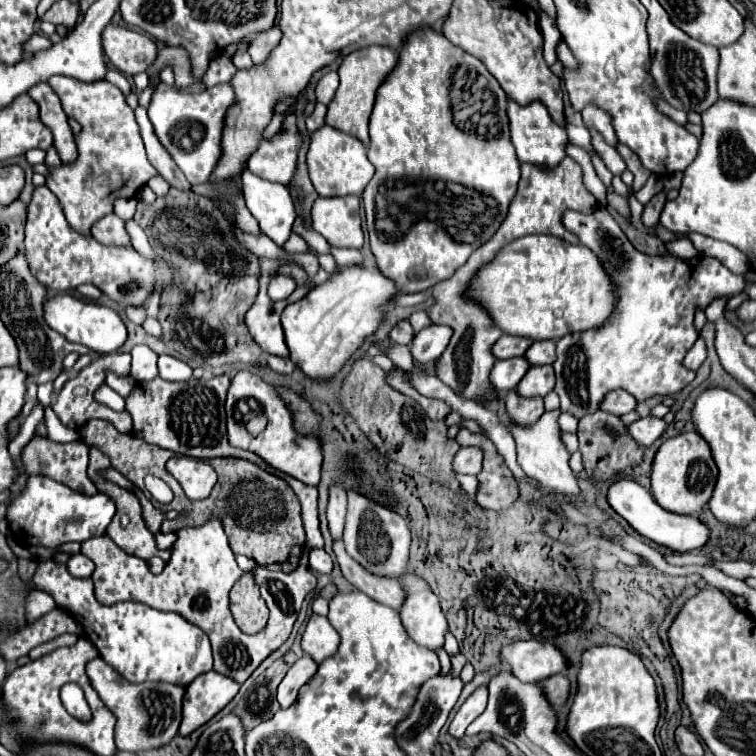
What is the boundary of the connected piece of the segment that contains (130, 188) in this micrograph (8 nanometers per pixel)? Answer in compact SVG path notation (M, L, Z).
M65 75L51 77L49 85L59 95L67 117L73 117L81 123L81 133L75 137L79 157L75 163L49 169L49 175L45 177L47 187L59 199L71 229L75 229L79 235L91 235L91 225L113 213L113 203L119 197L135 197L135 193L151 177L159 175L159 171L155 171L155 167L149 163L133 109L125 103L125 95L115 85L105 79L83 83Z

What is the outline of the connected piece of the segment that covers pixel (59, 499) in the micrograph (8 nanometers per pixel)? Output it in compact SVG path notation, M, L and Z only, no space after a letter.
M29 477L25 491L9 505L7 523L21 545L57 547L67 541L85 541L103 535L115 515L115 503L105 493L83 495L49 477Z

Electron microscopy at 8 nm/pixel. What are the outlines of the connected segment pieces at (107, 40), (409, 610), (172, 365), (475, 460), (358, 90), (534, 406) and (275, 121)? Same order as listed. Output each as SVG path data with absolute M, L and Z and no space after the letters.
M107 25L103 31L103 49L109 61L125 75L137 75L147 71L155 57L157 45L143 33Z
M407 571L399 577L403 591L407 591L407 601L403 601L403 609L399 611L401 623L411 639L431 651L443 645L443 637L447 633L447 621L441 613L439 599L427 585L427 581L413 571Z
M159 355L157 367L159 367L159 377L167 381L187 381L193 375L193 369L185 361L175 359L171 355Z
M461 447L453 457L453 469L465 475L477 475L481 469L483 453L477 447Z
M371 45L371 47L353 51L347 57L343 57L343 63L339 67L341 83L339 83L337 93L335 93L335 99L329 105L325 123L339 129L339 131L355 135L359 141L363 141L367 145L369 143L369 115L371 115L373 103L375 103L377 89L387 79L387 75L395 69L397 59L399 59L399 53L395 49L383 47L383 45L381 47Z
M517 389L507 391L505 405L511 421L519 425L531 425L543 415L543 397L519 397Z
M283 114L274 115L269 125L263 131L262 140L271 139L280 130L284 118Z

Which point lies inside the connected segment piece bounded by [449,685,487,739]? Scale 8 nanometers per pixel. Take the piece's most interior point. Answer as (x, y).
(473, 707)

